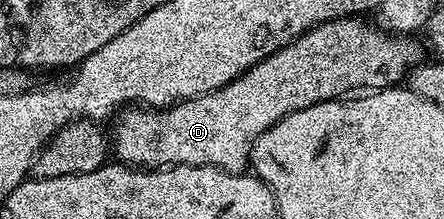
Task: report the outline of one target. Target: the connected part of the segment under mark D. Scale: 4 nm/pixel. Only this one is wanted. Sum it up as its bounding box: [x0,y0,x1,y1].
[110,16,421,173]

